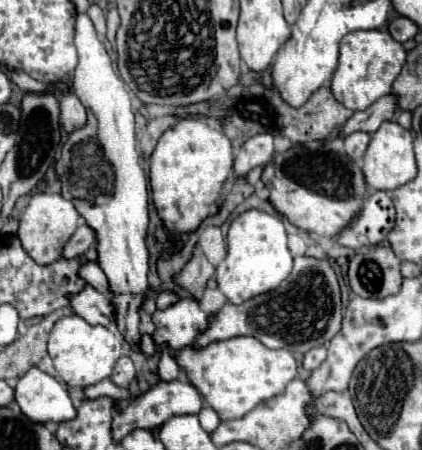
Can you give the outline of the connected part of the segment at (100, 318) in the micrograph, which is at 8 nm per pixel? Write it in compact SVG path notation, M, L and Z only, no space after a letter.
M90 285L78 291L78 295L70 295L70 307L76 315L86 319L86 323L90 325L106 325L108 321L114 319L110 299L94 291L94 287Z

